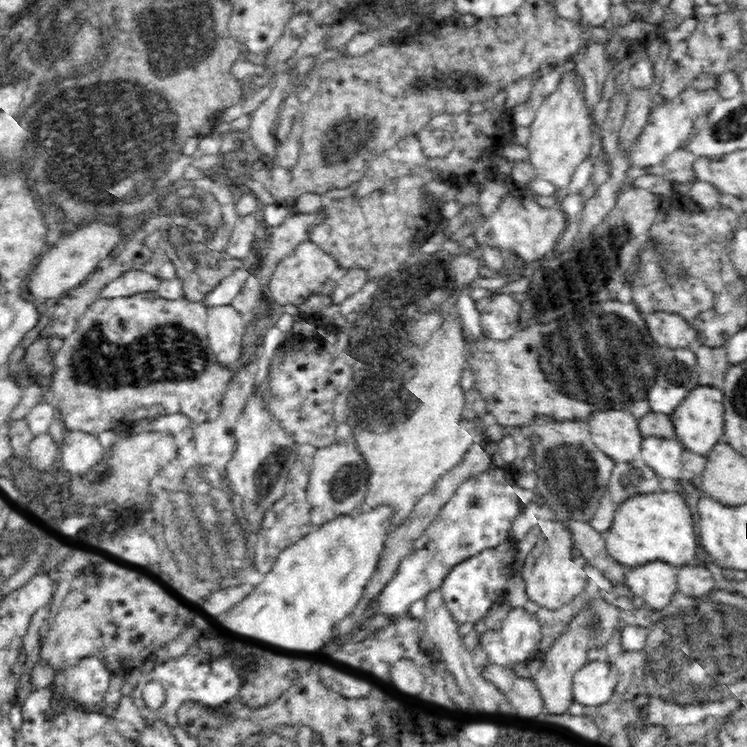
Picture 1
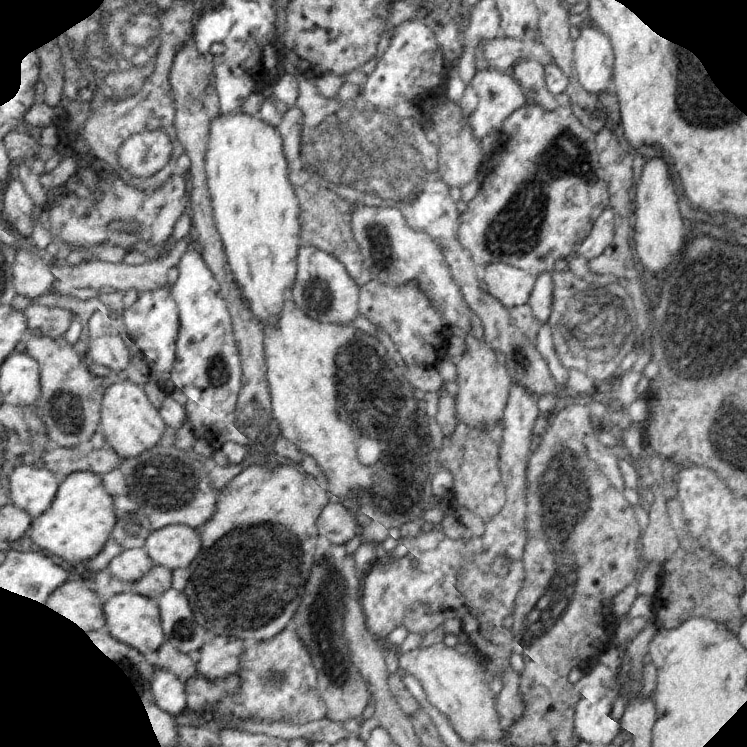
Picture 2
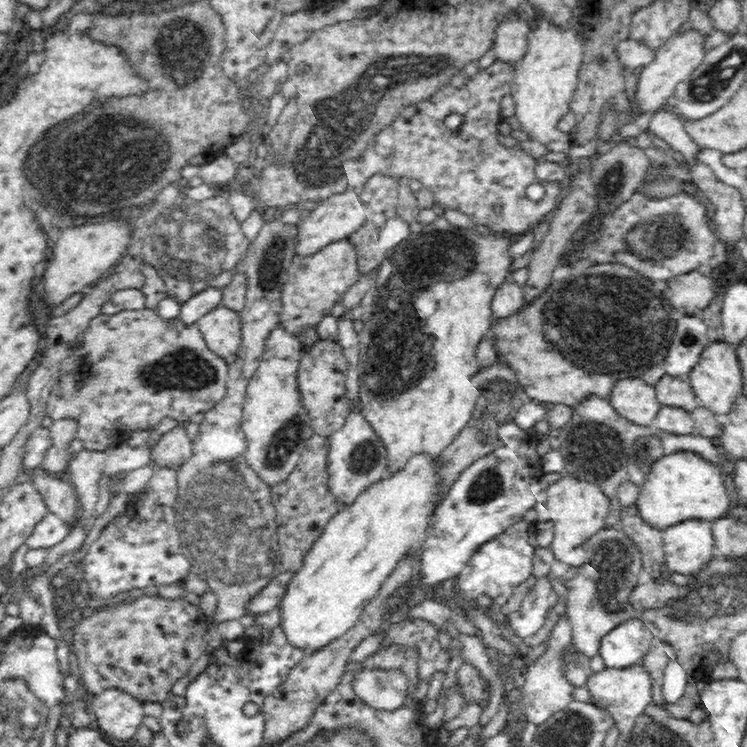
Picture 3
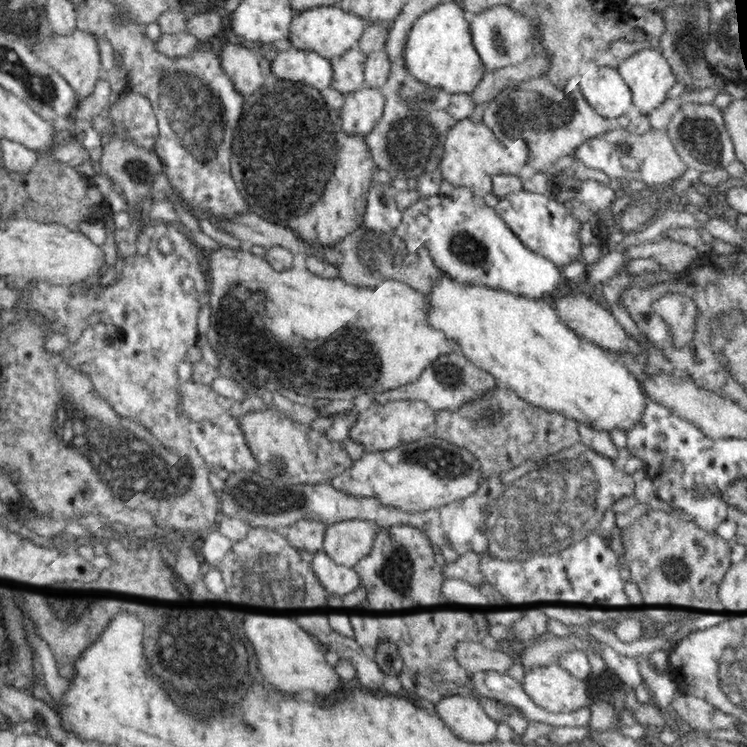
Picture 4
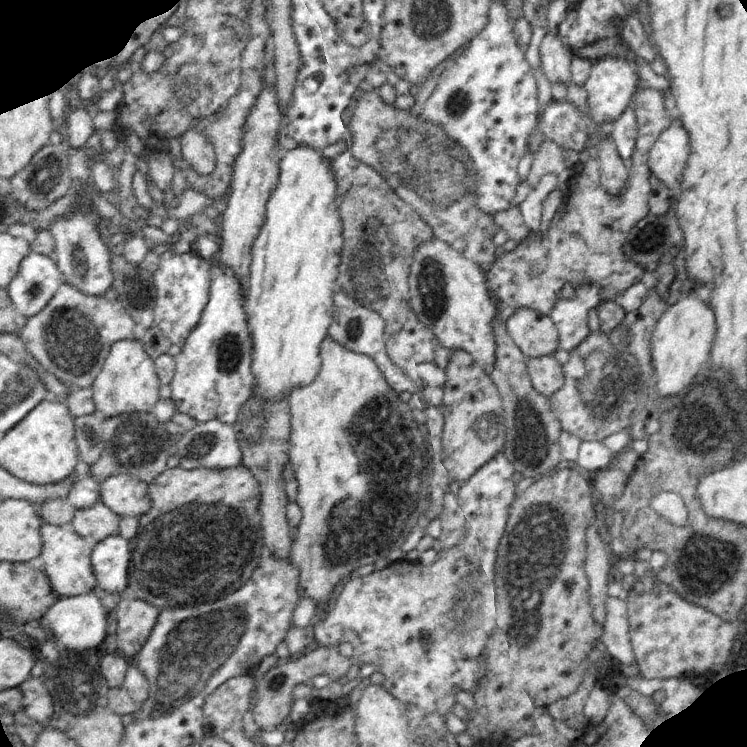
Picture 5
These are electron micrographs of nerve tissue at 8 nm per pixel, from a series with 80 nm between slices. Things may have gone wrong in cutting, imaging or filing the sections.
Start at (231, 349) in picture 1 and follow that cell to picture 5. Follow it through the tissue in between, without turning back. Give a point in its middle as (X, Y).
(534, 334)

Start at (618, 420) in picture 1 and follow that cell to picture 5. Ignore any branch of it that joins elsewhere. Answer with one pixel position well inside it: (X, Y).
(123, 494)

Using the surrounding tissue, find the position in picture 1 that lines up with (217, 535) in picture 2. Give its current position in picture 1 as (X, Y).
(585, 406)

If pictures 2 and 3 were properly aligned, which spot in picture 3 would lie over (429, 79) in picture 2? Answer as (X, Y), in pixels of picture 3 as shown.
(126, 535)

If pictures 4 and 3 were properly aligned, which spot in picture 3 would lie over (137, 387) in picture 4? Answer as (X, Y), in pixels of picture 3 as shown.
(405, 140)

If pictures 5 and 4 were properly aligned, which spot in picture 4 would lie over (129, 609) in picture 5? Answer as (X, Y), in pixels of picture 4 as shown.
(257, 65)

